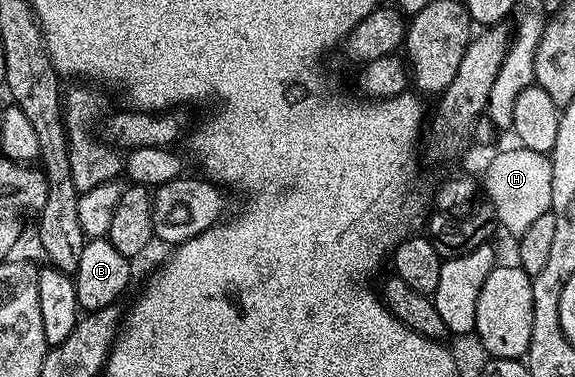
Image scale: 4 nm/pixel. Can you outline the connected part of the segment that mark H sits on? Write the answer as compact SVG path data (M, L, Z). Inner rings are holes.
M520 145L499 152L489 163L485 177L481 179L485 191L493 205L496 222L505 227L506 231L520 238L527 233L527 228L536 218L552 210L551 183L553 181L553 163L550 156L535 153Z

